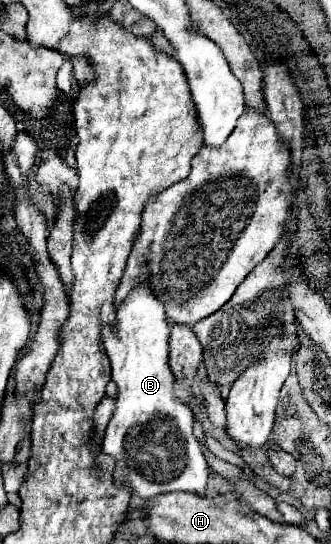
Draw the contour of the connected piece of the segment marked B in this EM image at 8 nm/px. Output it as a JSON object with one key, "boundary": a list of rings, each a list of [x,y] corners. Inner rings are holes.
{"boundary":[[[140,277],[136,287],[130,291],[126,301],[116,311],[116,331],[112,325],[102,327],[102,339],[106,353],[112,363],[112,381],[116,383],[116,407],[104,433],[102,451],[116,457],[116,485],[132,487],[132,495],[152,499],[160,495],[160,489],[182,489],[198,495],[206,493],[208,463],[202,455],[200,443],[192,435],[194,413],[192,409],[174,395],[174,375],[168,365],[168,337],[170,325],[166,323],[164,305],[156,299],[148,285],[148,277]]]}

